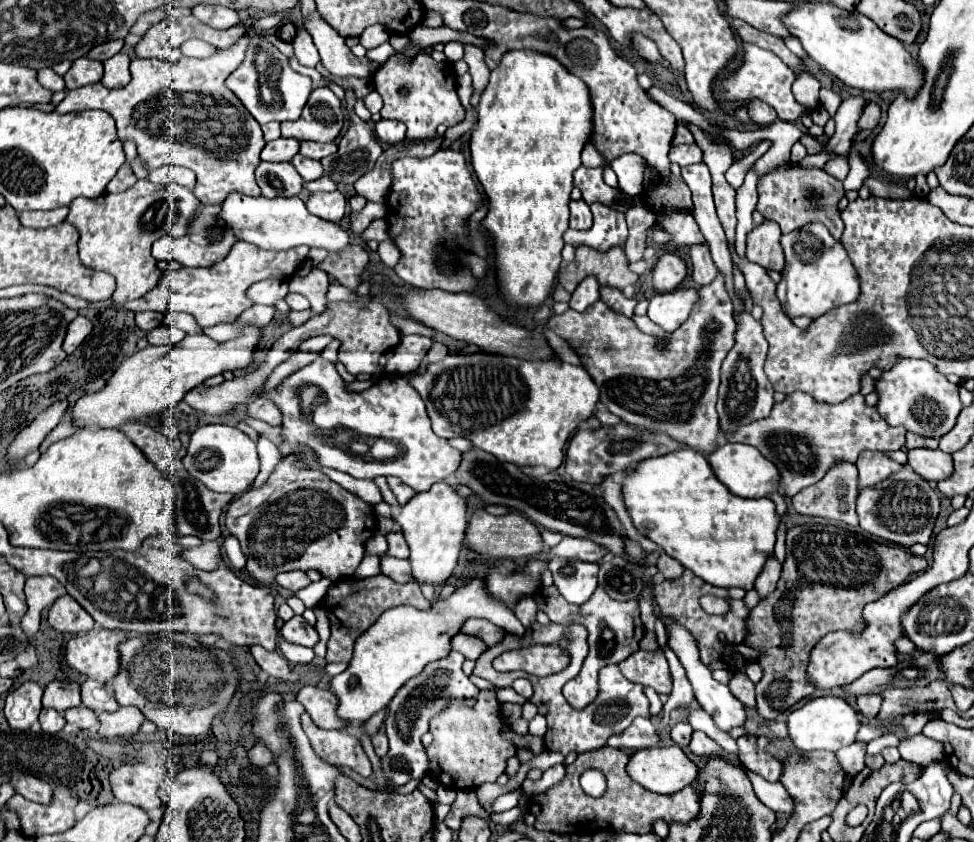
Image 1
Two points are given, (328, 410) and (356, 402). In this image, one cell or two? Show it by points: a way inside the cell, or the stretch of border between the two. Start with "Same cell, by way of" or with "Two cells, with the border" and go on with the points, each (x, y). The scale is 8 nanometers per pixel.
Same cell, by way of (344, 405)

